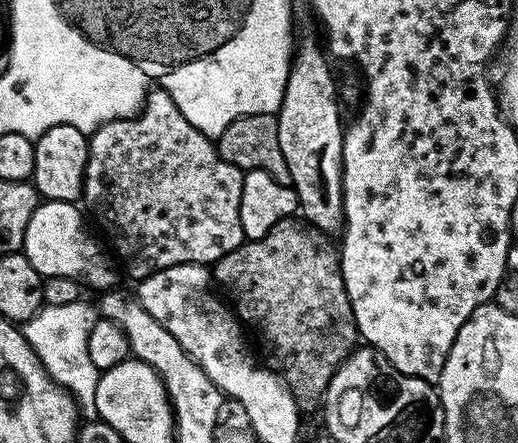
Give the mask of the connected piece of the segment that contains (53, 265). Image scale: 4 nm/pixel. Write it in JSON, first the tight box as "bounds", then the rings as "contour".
{"bounds":[22,200,117,293],"contour":[[[57,200],[41,202],[34,210],[34,214],[30,214],[30,222],[26,226],[22,249],[24,257],[42,277],[57,276],[77,280],[85,289],[96,288],[97,293],[115,289],[117,265],[111,255],[108,257],[104,253],[105,245],[103,243],[100,245],[92,237],[91,230],[84,225],[85,213],[83,211],[80,213],[76,207],[73,202]]]}

